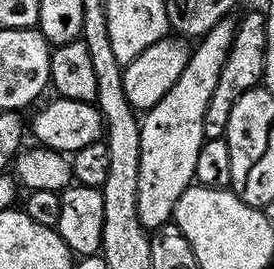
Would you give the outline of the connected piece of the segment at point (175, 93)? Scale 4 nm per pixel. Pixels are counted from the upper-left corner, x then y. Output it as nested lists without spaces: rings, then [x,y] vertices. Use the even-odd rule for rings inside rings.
[[[227,17],[220,20],[206,35],[197,40],[196,46],[188,57],[188,65],[184,65],[184,73],[152,105],[152,109],[145,112],[140,119],[140,181],[136,181],[136,209],[147,229],[161,229],[165,223],[171,222],[176,209],[176,201],[180,201],[182,194],[194,183],[196,173],[196,156],[200,154],[200,145],[204,139],[204,109],[208,109],[208,101],[212,101],[212,93],[216,89],[216,81],[220,81],[220,69],[224,69],[224,61],[232,49],[232,41],[236,37],[237,22]]]

